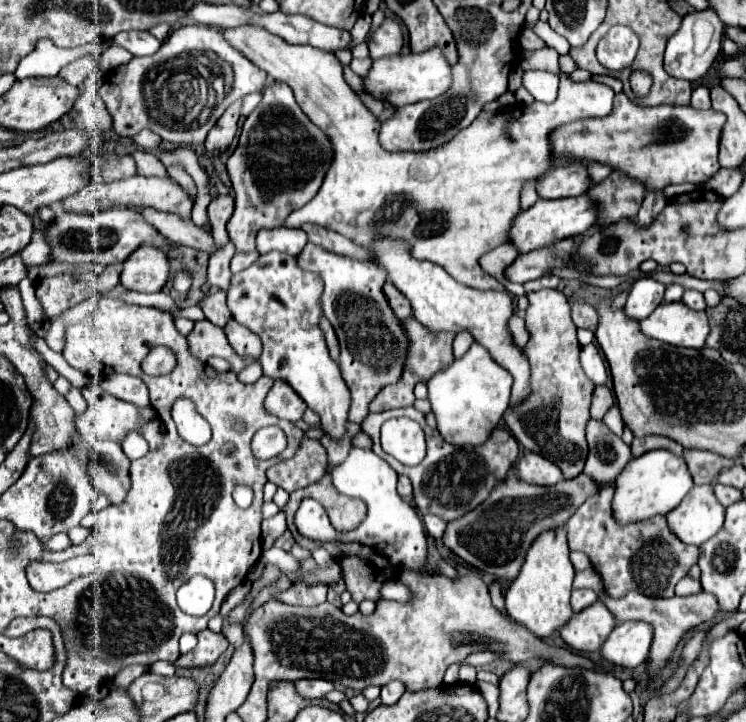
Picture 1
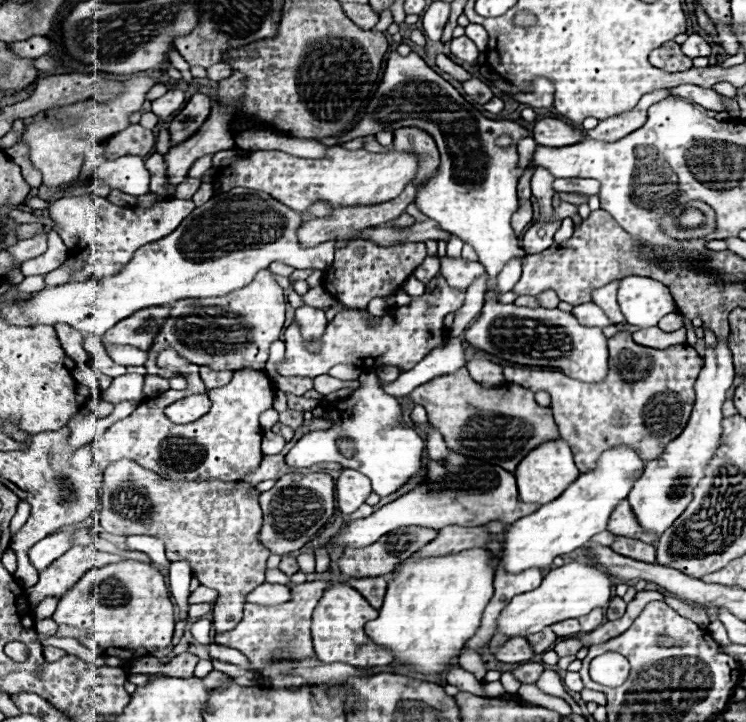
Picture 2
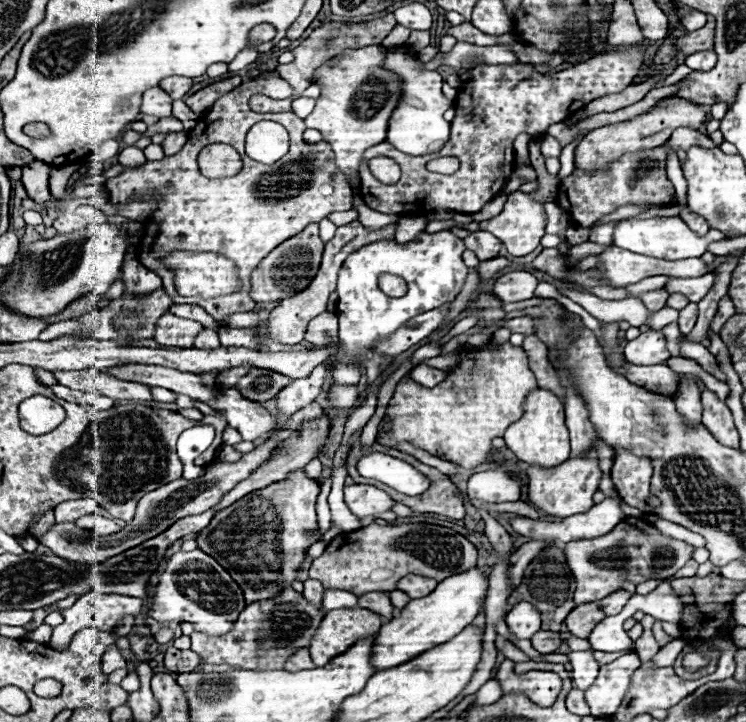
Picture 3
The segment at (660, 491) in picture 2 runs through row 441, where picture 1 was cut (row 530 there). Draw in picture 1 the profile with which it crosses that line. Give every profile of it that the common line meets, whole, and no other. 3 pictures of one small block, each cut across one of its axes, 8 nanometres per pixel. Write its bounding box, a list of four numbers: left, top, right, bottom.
[668,486,724,546]

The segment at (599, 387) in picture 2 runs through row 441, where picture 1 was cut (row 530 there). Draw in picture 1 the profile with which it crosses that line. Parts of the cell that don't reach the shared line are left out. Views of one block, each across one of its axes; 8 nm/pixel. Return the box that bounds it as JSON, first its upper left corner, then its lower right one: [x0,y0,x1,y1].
[566,484,700,598]

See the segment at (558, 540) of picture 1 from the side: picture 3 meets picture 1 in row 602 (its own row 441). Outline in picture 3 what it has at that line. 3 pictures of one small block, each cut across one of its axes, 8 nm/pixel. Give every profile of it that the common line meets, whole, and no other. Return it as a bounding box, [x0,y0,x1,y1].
[504,390,570,468]

